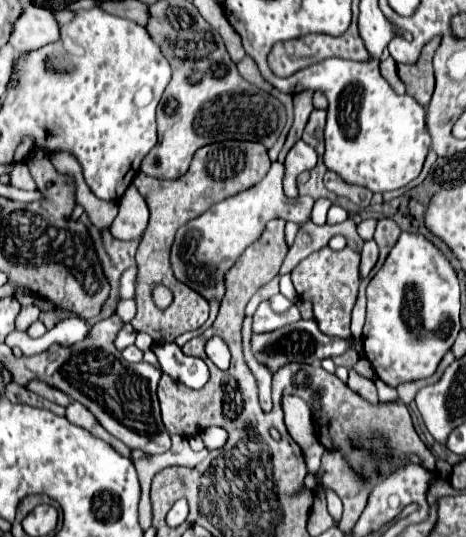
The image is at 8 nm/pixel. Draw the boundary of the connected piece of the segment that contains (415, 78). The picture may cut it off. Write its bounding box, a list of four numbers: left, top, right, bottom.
[399,38,439,106]

